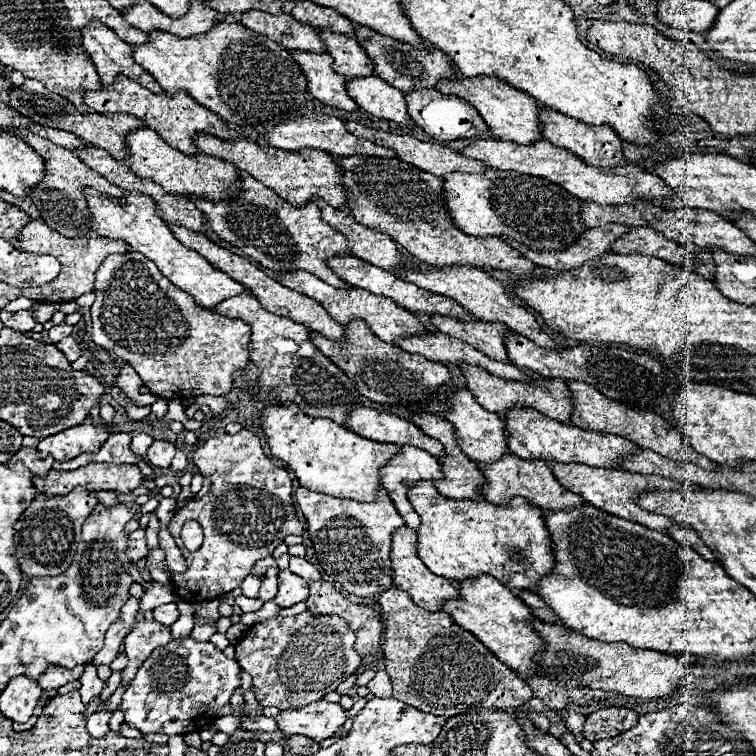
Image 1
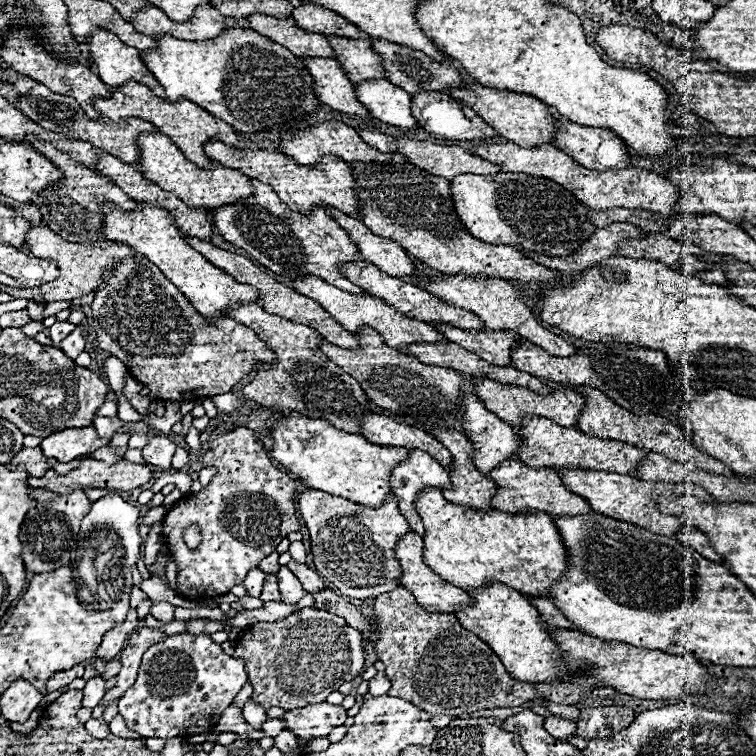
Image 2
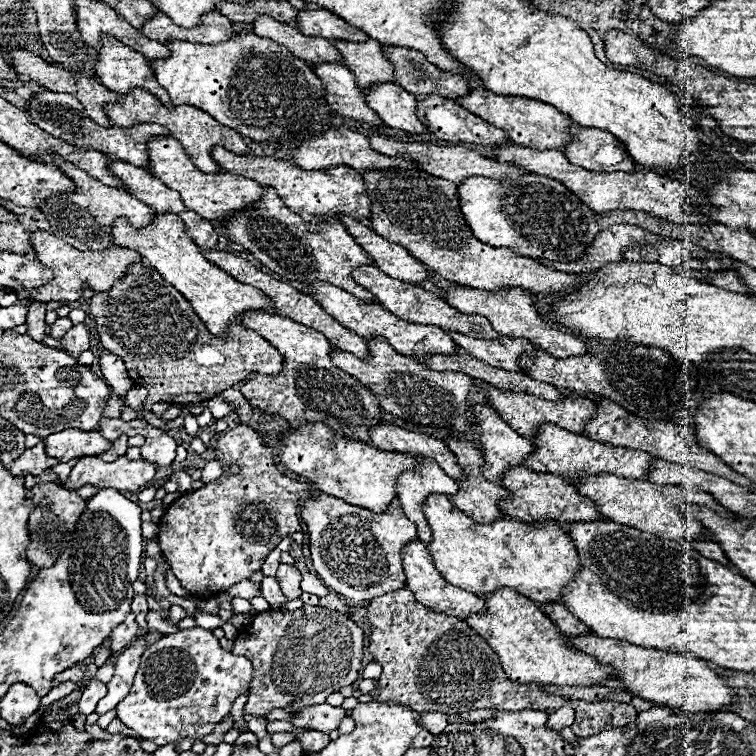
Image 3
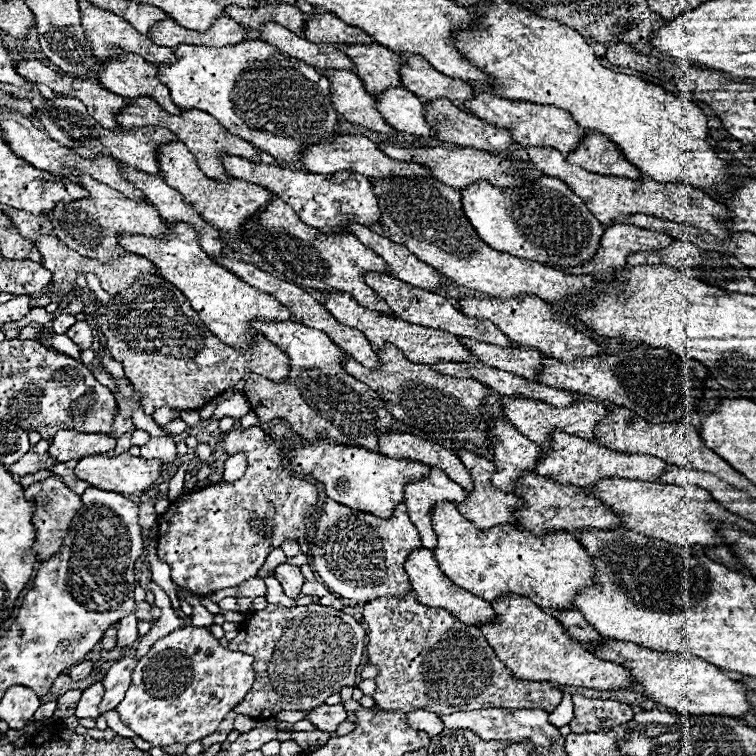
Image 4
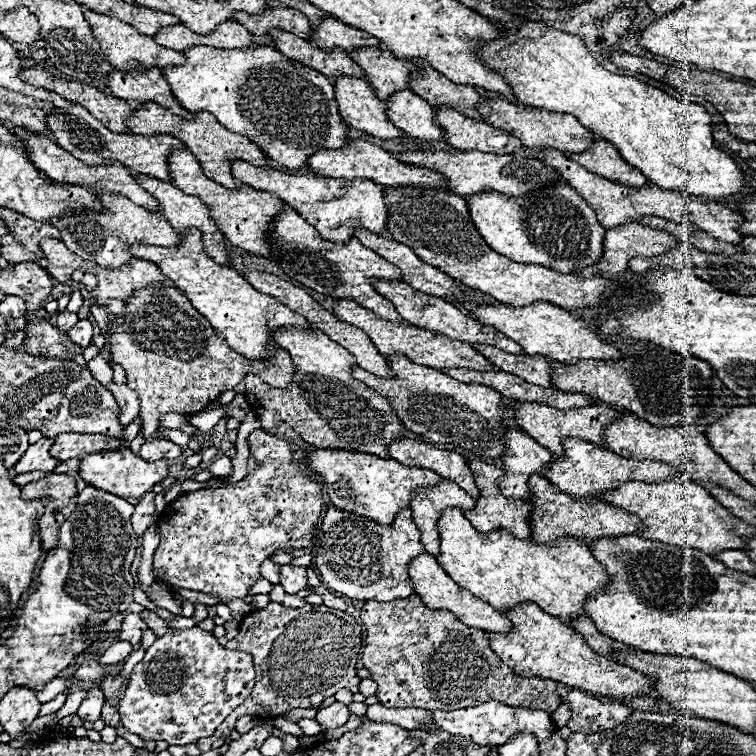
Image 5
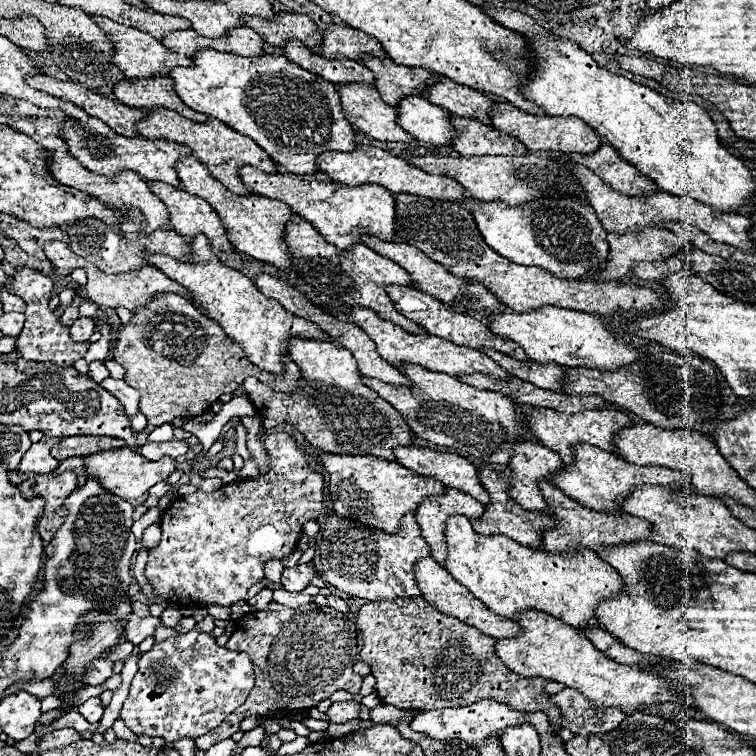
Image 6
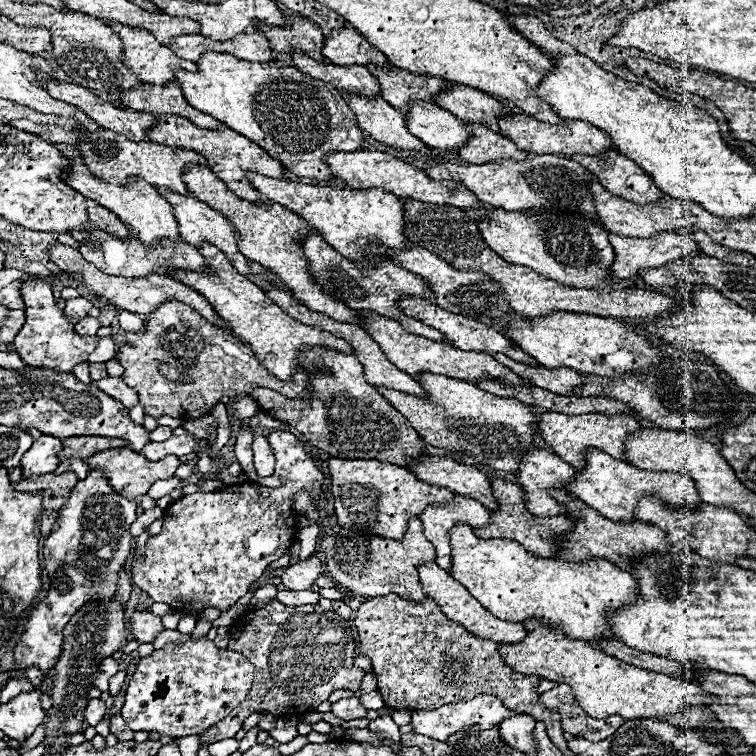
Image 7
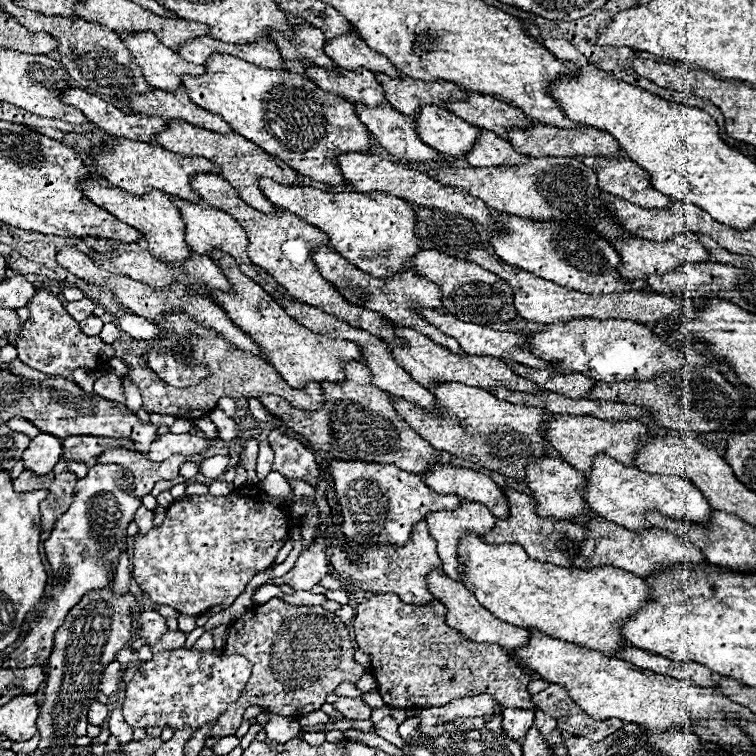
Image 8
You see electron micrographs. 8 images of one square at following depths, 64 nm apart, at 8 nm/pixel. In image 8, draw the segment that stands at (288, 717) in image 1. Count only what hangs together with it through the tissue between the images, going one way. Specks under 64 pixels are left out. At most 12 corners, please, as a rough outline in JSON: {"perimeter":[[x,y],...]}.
{"perimeter":[[340,696],[336,712],[348,720],[368,720],[372,708],[362,698]]}

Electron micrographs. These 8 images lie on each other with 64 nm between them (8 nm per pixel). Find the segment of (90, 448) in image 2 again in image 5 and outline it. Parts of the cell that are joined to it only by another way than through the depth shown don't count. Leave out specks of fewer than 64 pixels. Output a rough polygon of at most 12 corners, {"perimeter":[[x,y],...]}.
{"perimeter":[[102,434],[56,436],[50,454],[64,462],[100,450],[118,450],[120,440]]}

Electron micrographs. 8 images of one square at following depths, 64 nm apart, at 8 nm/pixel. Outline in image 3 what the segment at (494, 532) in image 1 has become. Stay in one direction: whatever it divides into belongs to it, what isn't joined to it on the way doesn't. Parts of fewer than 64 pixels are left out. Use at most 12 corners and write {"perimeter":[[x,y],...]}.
{"perimeter":[[444,494],[428,552],[472,594],[558,602],[580,568],[558,522],[478,524]]}

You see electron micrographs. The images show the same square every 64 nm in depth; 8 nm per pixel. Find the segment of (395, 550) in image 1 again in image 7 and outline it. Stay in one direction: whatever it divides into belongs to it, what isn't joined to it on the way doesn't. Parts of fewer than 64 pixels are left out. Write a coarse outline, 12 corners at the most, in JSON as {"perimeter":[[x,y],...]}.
{"perimeter":[[436,562],[420,566],[424,594],[484,640],[518,644],[524,626],[492,616]]}

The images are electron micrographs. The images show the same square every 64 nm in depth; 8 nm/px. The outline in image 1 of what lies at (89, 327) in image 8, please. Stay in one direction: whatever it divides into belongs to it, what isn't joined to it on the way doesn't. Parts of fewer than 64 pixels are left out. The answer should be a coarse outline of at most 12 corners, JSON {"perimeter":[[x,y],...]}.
{"perimeter":[[74,336],[56,344],[64,356],[74,362],[82,350]]}

